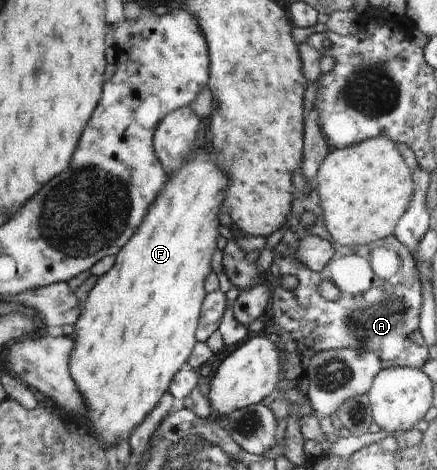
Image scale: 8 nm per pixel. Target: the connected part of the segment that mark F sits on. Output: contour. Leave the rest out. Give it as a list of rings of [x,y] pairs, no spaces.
[[[195,149],[195,152],[190,152],[186,163],[167,176],[167,188],[162,188],[163,192],[158,192],[157,202],[151,205],[151,212],[148,212],[147,220],[143,220],[143,228],[139,228],[139,232],[135,232],[135,240],[131,240],[131,244],[127,244],[127,248],[123,248],[123,252],[119,252],[119,256],[114,256],[115,262],[109,272],[98,278],[98,283],[93,285],[88,299],[80,310],[79,320],[74,324],[74,347],[70,356],[69,370],[74,383],[78,384],[78,389],[83,395],[83,401],[88,406],[87,419],[90,420],[91,426],[84,428],[89,429],[91,434],[107,444],[116,443],[125,437],[128,438],[131,430],[145,420],[145,417],[157,406],[159,398],[163,396],[167,386],[173,382],[174,376],[180,371],[179,368],[182,368],[183,364],[187,362],[187,358],[191,356],[191,350],[198,341],[195,328],[198,328],[198,324],[201,322],[201,310],[203,298],[205,298],[204,282],[206,276],[211,272],[211,256],[217,248],[217,238],[219,238],[217,214],[219,214],[221,206],[224,206],[230,180],[227,178],[228,174],[217,168],[216,156],[203,149]]]

